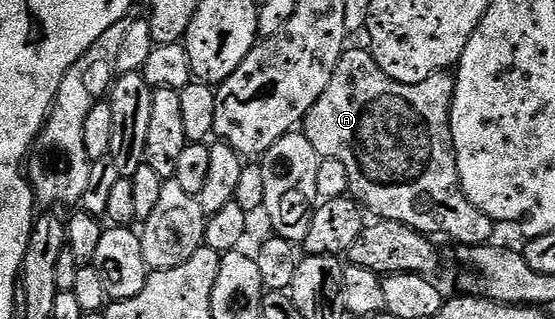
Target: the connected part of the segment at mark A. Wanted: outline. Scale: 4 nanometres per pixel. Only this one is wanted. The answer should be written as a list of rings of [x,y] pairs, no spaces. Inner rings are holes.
[[[351,46],[344,51],[343,56],[339,60],[337,70],[333,74],[325,94],[321,94],[321,98],[317,98],[317,102],[309,110],[307,119],[301,125],[301,131],[303,135],[309,138],[309,142],[313,142],[313,150],[317,150],[320,158],[342,162],[345,170],[349,170],[349,178],[351,179],[350,195],[358,200],[360,205],[370,215],[372,212],[372,217],[401,222],[405,226],[415,228],[418,232],[424,234],[434,234],[436,237],[448,236],[449,239],[456,240],[456,245],[459,246],[479,248],[482,244],[490,244],[496,221],[489,219],[481,210],[477,210],[477,206],[473,206],[473,202],[469,202],[469,198],[463,192],[463,181],[459,179],[457,158],[455,157],[455,147],[453,146],[453,134],[451,133],[451,103],[454,97],[455,78],[450,71],[433,74],[420,84],[397,82],[393,78],[389,78],[389,74],[385,74],[385,70],[381,70],[381,66],[377,66],[375,57],[371,55],[366,47],[354,48],[354,46]]]

